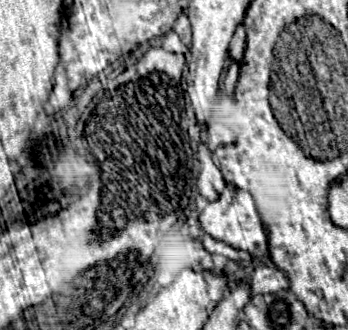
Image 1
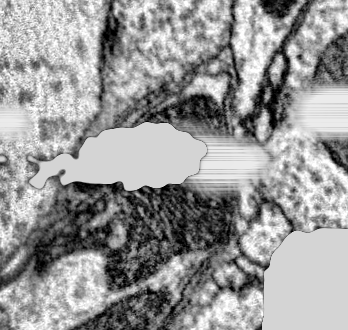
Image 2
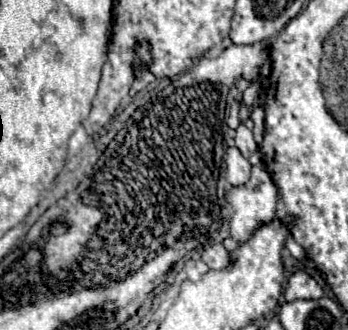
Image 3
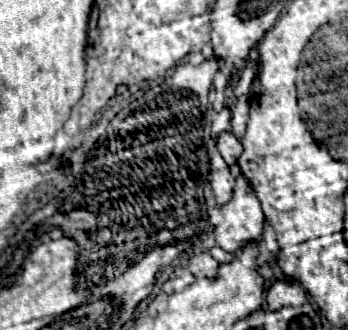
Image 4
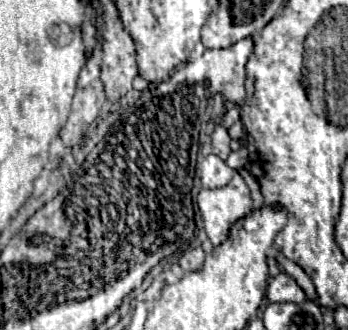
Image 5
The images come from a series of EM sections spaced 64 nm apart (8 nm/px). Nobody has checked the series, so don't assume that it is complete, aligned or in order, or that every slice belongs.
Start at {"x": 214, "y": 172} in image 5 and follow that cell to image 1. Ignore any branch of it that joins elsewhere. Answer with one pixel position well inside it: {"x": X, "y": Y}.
{"x": 211, "y": 182}

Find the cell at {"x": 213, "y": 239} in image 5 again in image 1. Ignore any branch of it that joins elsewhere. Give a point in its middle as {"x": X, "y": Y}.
{"x": 234, "y": 219}

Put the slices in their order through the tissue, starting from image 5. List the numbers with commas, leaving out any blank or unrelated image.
5, 3, 4, 2, 1

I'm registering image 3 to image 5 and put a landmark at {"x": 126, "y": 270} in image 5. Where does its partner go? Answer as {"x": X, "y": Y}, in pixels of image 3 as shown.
{"x": 144, "y": 262}

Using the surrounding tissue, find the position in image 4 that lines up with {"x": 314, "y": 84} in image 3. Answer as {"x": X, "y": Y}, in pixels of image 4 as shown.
{"x": 293, "y": 89}

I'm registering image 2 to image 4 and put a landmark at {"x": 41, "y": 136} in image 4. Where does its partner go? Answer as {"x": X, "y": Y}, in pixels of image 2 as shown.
{"x": 60, "y": 147}

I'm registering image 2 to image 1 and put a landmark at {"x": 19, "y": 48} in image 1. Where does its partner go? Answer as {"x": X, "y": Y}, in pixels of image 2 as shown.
{"x": 62, "y": 72}

